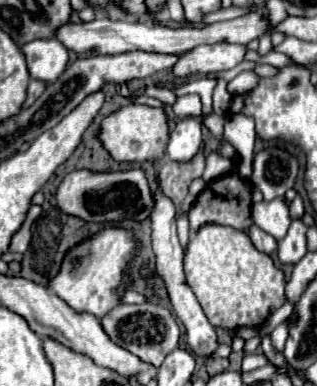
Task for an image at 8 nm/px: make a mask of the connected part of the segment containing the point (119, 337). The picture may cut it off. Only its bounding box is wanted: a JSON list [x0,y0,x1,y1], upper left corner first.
[101,302,179,368]

